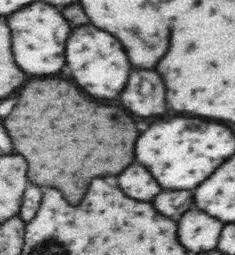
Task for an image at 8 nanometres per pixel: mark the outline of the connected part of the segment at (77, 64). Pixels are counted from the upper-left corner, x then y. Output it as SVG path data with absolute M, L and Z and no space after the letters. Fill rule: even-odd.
M80 26L80 28L72 30L72 44L68 44L66 66L70 68L74 82L98 100L114 100L122 92L120 94L122 106L126 106L136 116L158 116L158 114L164 114L164 110L166 110L164 84L162 84L160 76L150 70L132 70L130 72L126 54L122 52L118 40L112 38L108 32L102 32L92 26Z

